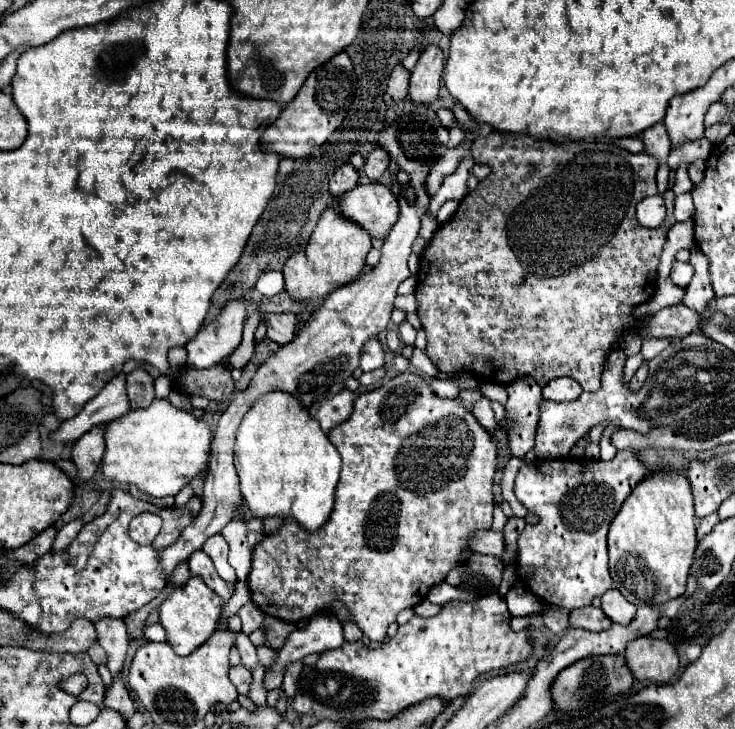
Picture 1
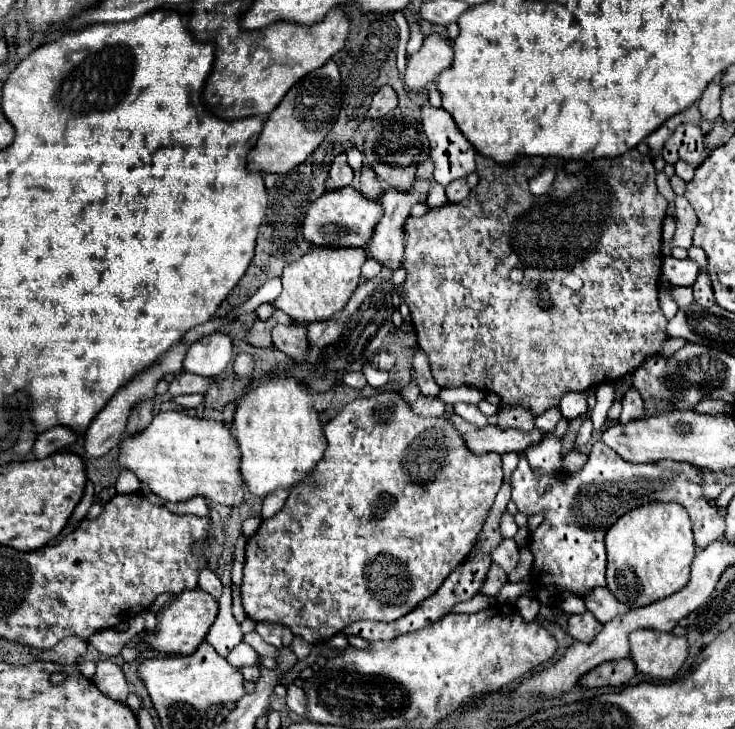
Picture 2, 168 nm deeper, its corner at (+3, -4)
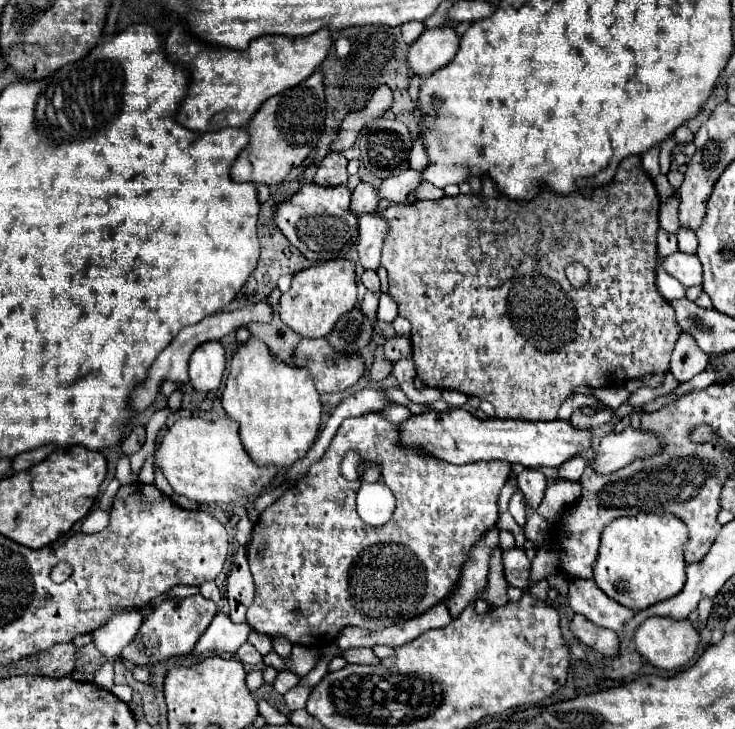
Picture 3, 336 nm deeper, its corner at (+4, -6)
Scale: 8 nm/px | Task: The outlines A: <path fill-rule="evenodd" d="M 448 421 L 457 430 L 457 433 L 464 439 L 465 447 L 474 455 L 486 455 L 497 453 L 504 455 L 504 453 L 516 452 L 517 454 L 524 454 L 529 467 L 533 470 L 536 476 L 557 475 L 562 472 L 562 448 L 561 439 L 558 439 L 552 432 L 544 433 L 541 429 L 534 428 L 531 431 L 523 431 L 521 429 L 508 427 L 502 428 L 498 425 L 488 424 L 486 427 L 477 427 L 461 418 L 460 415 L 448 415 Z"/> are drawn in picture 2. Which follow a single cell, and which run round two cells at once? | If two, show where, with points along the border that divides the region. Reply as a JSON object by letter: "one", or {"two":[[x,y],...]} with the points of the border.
{"A":{"two":[[546,434],[538,442],[529,446],[524,453]]}}

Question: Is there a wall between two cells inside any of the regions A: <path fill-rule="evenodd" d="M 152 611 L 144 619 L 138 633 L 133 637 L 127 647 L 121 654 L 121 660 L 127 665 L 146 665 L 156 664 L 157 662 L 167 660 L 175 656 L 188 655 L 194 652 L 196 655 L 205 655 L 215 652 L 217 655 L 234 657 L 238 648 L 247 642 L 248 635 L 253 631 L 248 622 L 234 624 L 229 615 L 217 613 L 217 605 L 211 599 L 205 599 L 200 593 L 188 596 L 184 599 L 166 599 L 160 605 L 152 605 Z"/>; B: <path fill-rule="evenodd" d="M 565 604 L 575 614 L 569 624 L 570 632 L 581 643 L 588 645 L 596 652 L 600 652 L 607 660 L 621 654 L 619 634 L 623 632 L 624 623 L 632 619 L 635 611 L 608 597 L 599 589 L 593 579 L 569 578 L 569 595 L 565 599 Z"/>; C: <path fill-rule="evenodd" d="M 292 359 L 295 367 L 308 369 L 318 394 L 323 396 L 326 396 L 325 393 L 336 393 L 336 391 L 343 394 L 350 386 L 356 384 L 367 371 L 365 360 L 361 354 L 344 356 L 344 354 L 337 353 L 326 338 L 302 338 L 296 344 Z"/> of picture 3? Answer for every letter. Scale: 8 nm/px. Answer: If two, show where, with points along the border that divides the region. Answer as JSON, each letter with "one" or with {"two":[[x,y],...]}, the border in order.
{"A":{"two":[[217,613],[195,642],[193,651]]},"B":{"two":[[575,614],[582,614],[594,623],[611,628],[618,634]]},"C":"one"}

